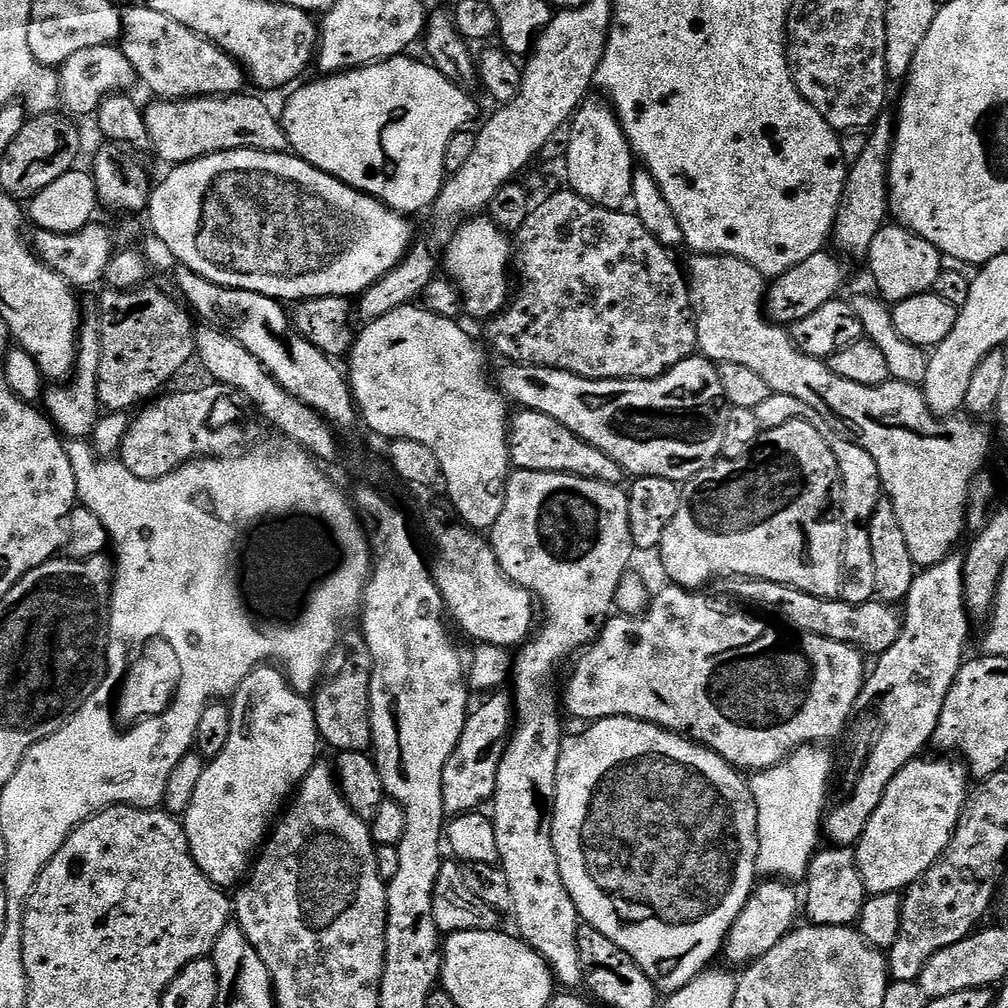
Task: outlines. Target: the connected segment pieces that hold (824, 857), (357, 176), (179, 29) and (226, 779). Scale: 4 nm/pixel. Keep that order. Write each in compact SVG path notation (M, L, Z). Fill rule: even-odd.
M839 846L821 847L808 863L808 897L802 900L802 908L813 925L842 926L855 925L862 914L862 906L866 899L862 874L858 870L856 854L852 848Z
M398 55L336 75L324 74L319 77L321 80L312 80L309 84L301 83L295 89L297 92L285 102L284 116L282 114L289 147L301 160L381 200L395 212L405 214L435 205L446 179L446 145L454 134L465 131L476 116L471 91L450 83L431 63L423 59L411 60L409 56Z
M147 6L124 8L122 35L118 47L130 60L139 83L145 84L153 97L163 100L184 100L192 97L234 96L243 93L246 86L244 69L230 54L202 34L174 22L162 10Z
M279 667L256 668L232 693L230 707L230 742L222 746L222 754L205 763L194 798L190 798L190 806L182 817L184 833L197 866L215 885L225 890L233 889L234 885L237 887L249 873L253 858L265 843L274 821L281 815L289 797L299 789L313 764L317 763L316 751L322 748L311 699L305 693L294 691Z

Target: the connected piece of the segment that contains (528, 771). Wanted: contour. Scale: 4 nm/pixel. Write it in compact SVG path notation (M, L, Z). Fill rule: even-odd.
M516 470L508 477L508 485L506 486L506 498L502 506L502 514L498 514L498 522L494 522L494 526L490 529L490 543L494 554L498 558L498 566L502 566L502 570L508 575L512 581L518 586L522 586L527 592L532 593L533 597L538 601L539 607L542 609L542 616L548 621L544 625L541 623L535 629L534 635L525 640L522 647L515 653L514 663L510 668L510 684L516 687L514 691L514 716L515 724L514 731L511 733L508 747L504 750L504 757L498 768L498 778L496 779L496 793L492 795L490 801L490 819L494 826L494 838L498 838L498 854L500 859L498 867L506 874L506 879L510 882L510 894L512 895L512 911L511 915L516 916L516 928L520 939L526 941L542 959L548 963L548 968L552 971L553 977L557 981L560 980L565 984L565 989L576 990L584 984L584 975L582 974L582 962L578 962L578 938L580 937L580 930L582 921L578 910L574 906L574 902L570 898L570 894L566 890L566 886L562 882L562 874L558 866L558 858L554 850L554 842L552 841L552 804L556 800L556 775L558 774L558 762L560 761L560 749L566 743L566 735L564 736L564 724L560 721L560 712L562 716L562 700L558 695L558 688L556 692L556 671L567 665L581 650L588 647L599 638L600 632L603 630L605 624L608 623L610 617L614 612L614 605L616 602L616 591L619 584L622 582L624 576L629 571L628 563L632 560L634 549L632 547L632 539L630 538L630 510L628 509L628 494L623 487L615 484L607 484L606 482L598 482L590 478L582 478L581 476L571 476L565 472L535 472L534 470Z

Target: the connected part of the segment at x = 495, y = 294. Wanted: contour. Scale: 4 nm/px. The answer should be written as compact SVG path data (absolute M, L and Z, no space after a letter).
M480 214L475 218L469 218L459 225L451 233L446 247L442 252L442 268L450 277L456 289L460 291L462 308L465 313L469 312L476 320L487 322L496 316L503 308L510 303L510 288L508 292L508 267L511 269L514 264L514 244L510 239L509 233L501 229L487 215Z

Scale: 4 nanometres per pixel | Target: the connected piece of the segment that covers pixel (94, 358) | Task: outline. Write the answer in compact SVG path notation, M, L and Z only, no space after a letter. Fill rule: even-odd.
M85 311L78 333L78 371L67 386L49 387L42 397L43 411L65 437L91 437L92 431L96 428L96 423L100 420L102 405L98 398L98 366L101 358L102 342L100 341L99 311Z

